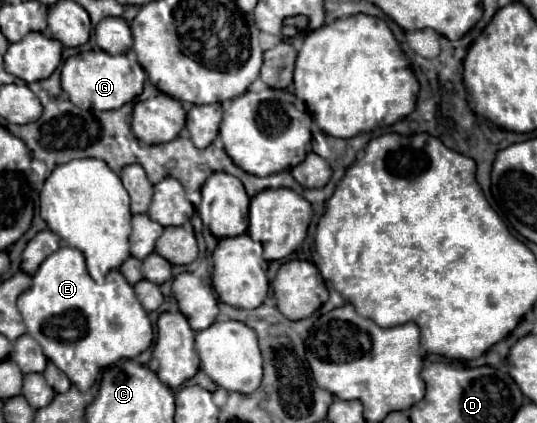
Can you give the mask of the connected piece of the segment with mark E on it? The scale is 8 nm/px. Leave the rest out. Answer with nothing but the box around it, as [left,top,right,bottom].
[18,247,154,391]

